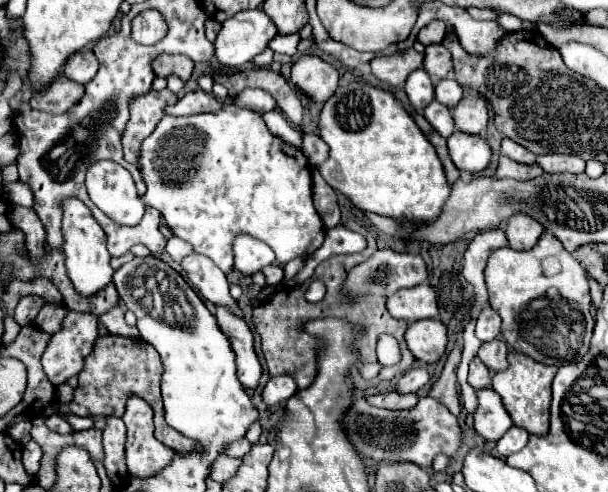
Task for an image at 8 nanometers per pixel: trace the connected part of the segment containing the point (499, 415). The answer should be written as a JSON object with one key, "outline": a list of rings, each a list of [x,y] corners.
{"outline":[[[493,388],[477,390],[477,398],[479,406],[473,412],[473,426],[485,440],[497,442],[513,426],[511,416],[503,408],[503,402]]]}

